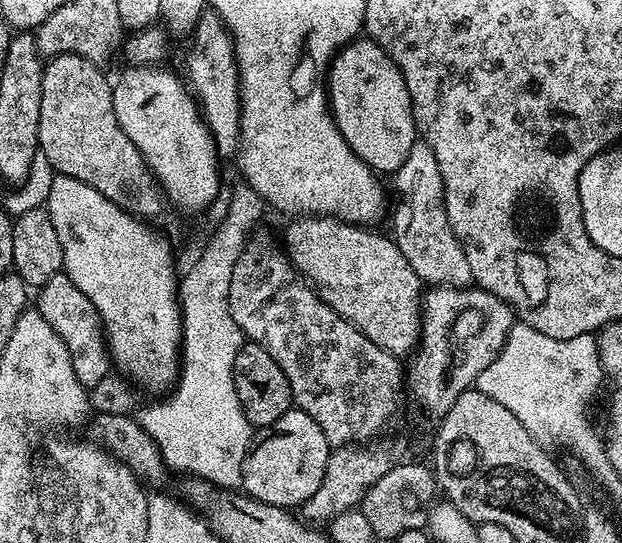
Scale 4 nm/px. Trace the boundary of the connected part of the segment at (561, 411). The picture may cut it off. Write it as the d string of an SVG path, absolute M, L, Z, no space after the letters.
M515 324L495 360L479 372L475 388L503 404L503 408L507 408L507 412L511 412L538 442L558 442L577 459L581 455L581 419L588 416L587 404L604 378L594 335L555 340L543 336L543 332L535 332L535 328Z

